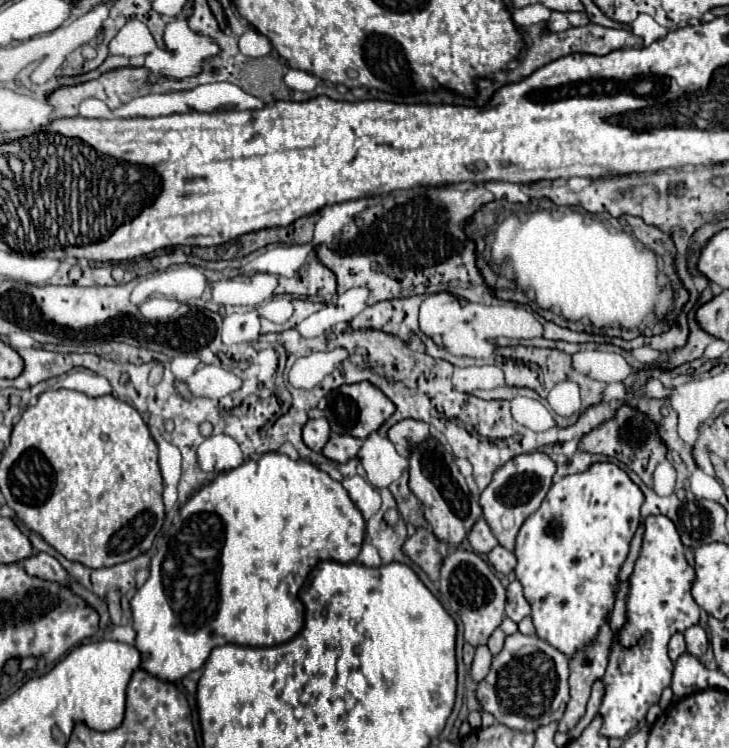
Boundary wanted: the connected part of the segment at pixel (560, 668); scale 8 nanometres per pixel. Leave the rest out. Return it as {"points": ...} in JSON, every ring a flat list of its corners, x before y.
{"points":[[521,632,507,636,501,652,493,656,489,674,477,684,475,696,481,710,517,732,535,732,539,726,547,726,553,720,551,714,563,710,569,702,567,664,569,658,565,654,537,636,525,636]]}

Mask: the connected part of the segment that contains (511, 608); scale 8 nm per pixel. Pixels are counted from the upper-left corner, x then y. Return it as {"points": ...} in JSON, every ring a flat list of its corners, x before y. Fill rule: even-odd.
{"points":[[513,580,507,586,507,606,505,606,505,614,513,620,513,622,521,622,525,616,531,614,529,602,523,596,523,588,517,580]]}

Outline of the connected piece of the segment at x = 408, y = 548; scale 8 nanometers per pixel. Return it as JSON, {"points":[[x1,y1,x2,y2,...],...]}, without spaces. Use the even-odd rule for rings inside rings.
{"points":[[417,528,415,534,405,540,401,550,419,564,433,582,439,580,439,568,449,552,449,546,443,540,437,540,429,528]]}

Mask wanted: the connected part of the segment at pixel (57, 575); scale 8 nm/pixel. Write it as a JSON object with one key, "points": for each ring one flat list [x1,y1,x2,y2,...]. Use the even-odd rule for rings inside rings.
{"points":[[37,552,37,554,21,560,21,566,31,576,37,576,37,578,43,578,43,580,55,580,59,584,69,582,69,576,67,576,65,568,61,568,61,564,45,552]]}

